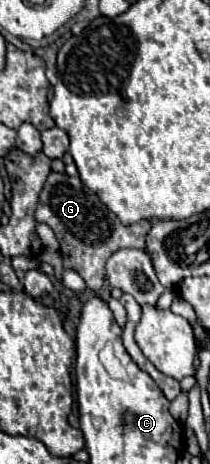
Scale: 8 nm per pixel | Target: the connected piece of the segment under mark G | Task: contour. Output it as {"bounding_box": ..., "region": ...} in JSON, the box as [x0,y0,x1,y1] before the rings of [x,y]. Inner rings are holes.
{"bounding_box":[35,173,149,291],"region":[[[51,173],[43,185],[39,205],[35,211],[39,223],[47,223],[61,243],[63,267],[75,269],[87,283],[89,289],[97,291],[105,279],[107,259],[125,247],[145,249],[145,235],[149,231],[149,221],[139,221],[133,225],[123,225],[113,211],[109,211],[101,199],[83,185],[79,177],[69,177],[67,173]]]}

